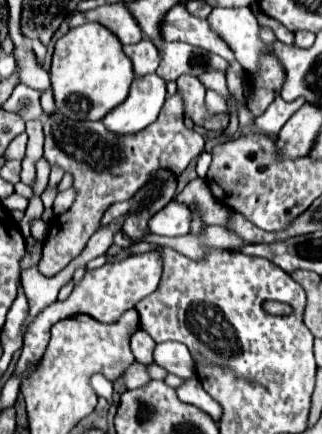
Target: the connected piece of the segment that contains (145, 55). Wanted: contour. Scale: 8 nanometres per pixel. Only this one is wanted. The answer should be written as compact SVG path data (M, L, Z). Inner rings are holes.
M142 40L138 44L132 46L124 46L126 56L132 60L134 64L134 72L136 76L144 76L144 74L152 74L156 72L158 64L160 64L160 52L158 48L152 44L152 40Z

